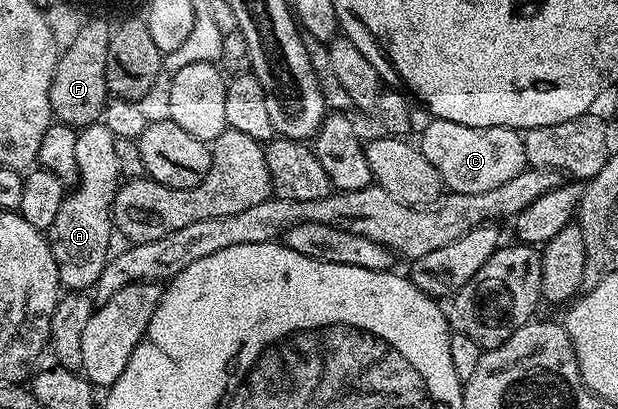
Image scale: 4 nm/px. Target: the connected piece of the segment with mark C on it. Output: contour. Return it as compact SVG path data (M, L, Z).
M432 119L431 125L423 132L423 144L421 151L429 162L437 170L437 174L443 179L444 185L451 192L461 194L481 194L485 190L493 190L521 174L528 167L525 158L525 146L523 137L513 128L474 128L473 126L461 126L461 122L449 122L448 120Z

